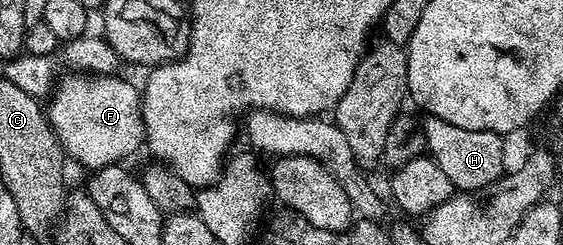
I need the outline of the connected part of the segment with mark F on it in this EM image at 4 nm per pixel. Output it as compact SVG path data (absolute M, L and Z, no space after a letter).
M70 73L62 80L57 80L52 94L49 96L48 114L50 124L60 141L65 158L75 159L82 167L97 169L107 167L113 163L121 164L122 159L134 155L138 150L143 150L146 130L142 120L142 96L137 86L133 87L126 79L117 79L117 74L89 74Z

